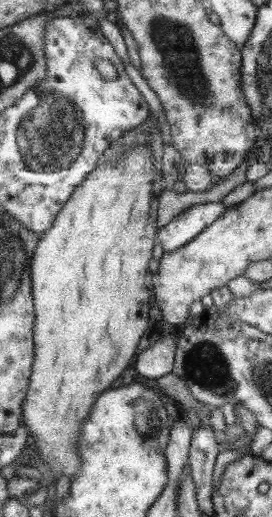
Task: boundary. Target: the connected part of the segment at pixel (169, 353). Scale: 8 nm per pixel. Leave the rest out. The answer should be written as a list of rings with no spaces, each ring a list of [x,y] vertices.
[[[174,333],[158,336],[154,345],[148,345],[137,358],[136,372],[149,379],[159,379],[172,373],[178,345],[179,338]]]

